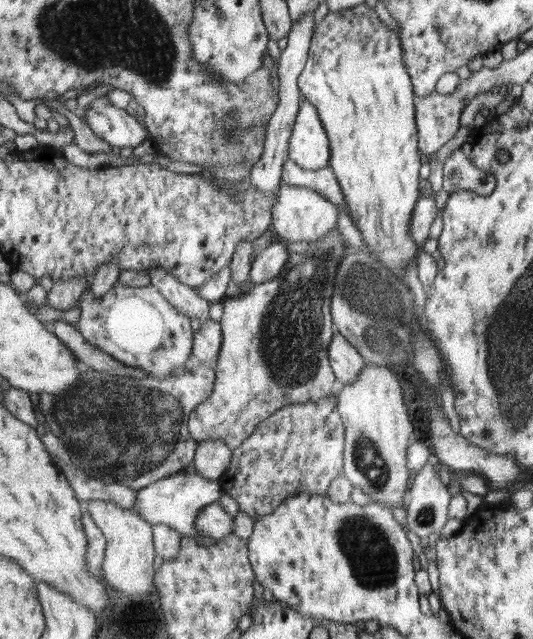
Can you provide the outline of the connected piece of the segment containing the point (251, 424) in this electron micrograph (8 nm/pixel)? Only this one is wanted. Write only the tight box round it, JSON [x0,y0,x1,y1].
[188,228,346,450]

